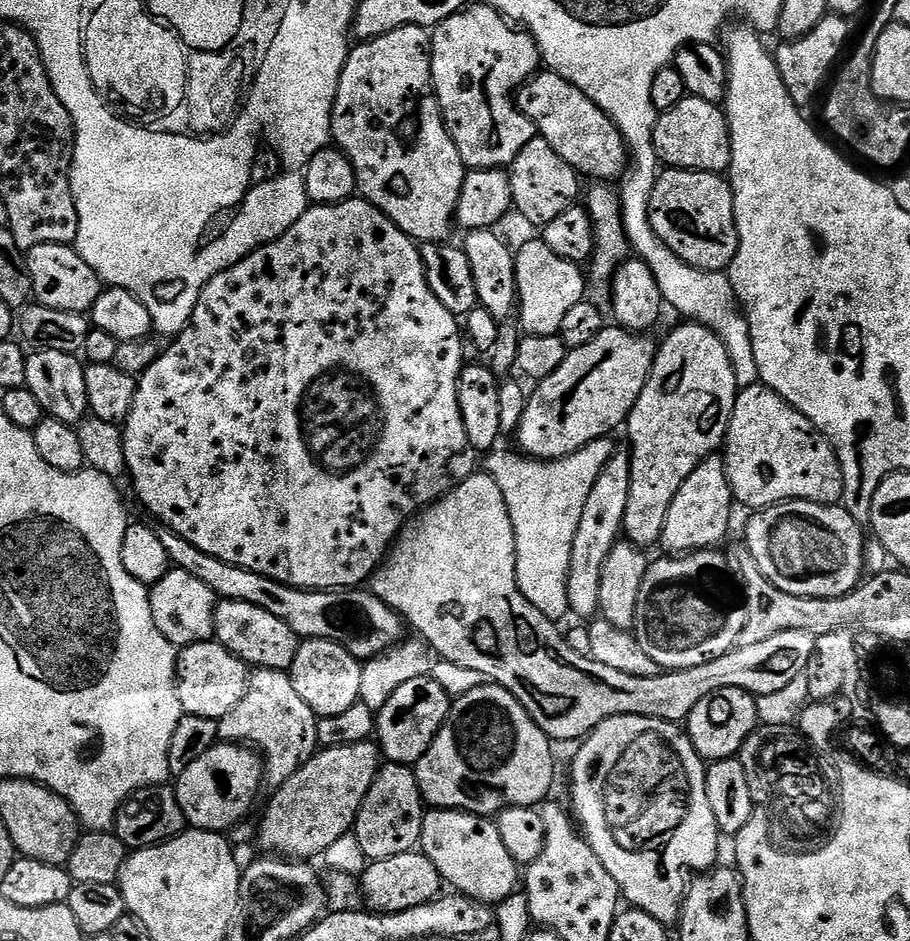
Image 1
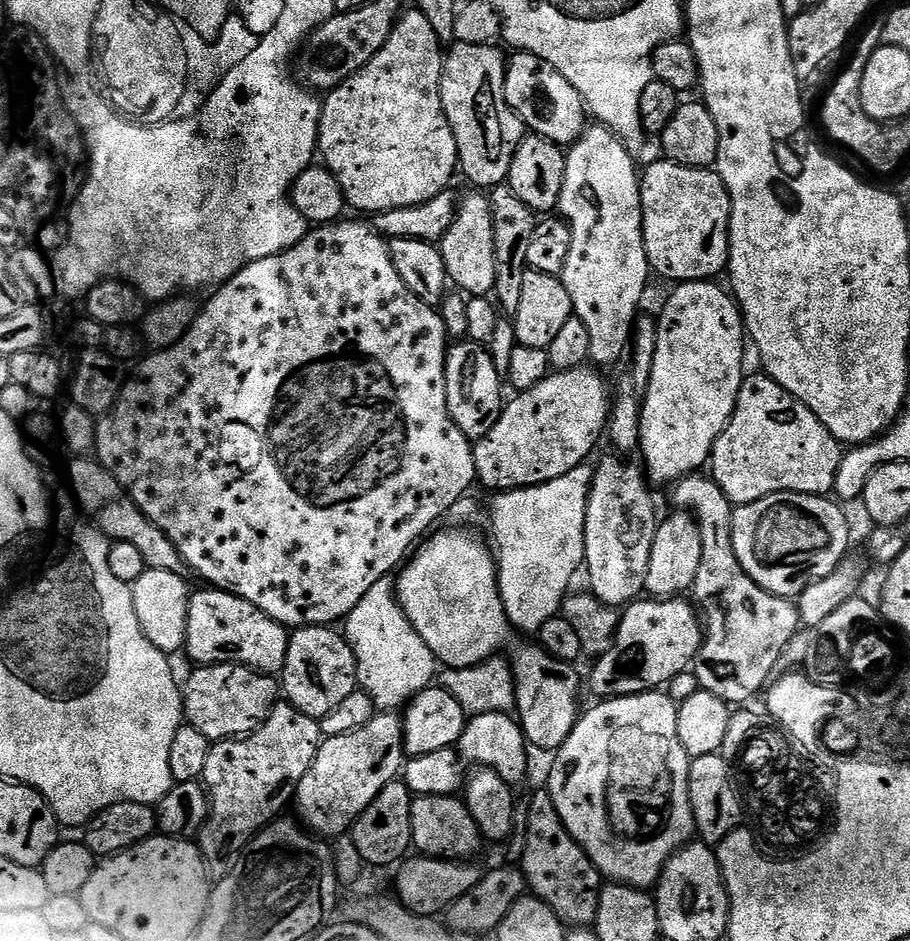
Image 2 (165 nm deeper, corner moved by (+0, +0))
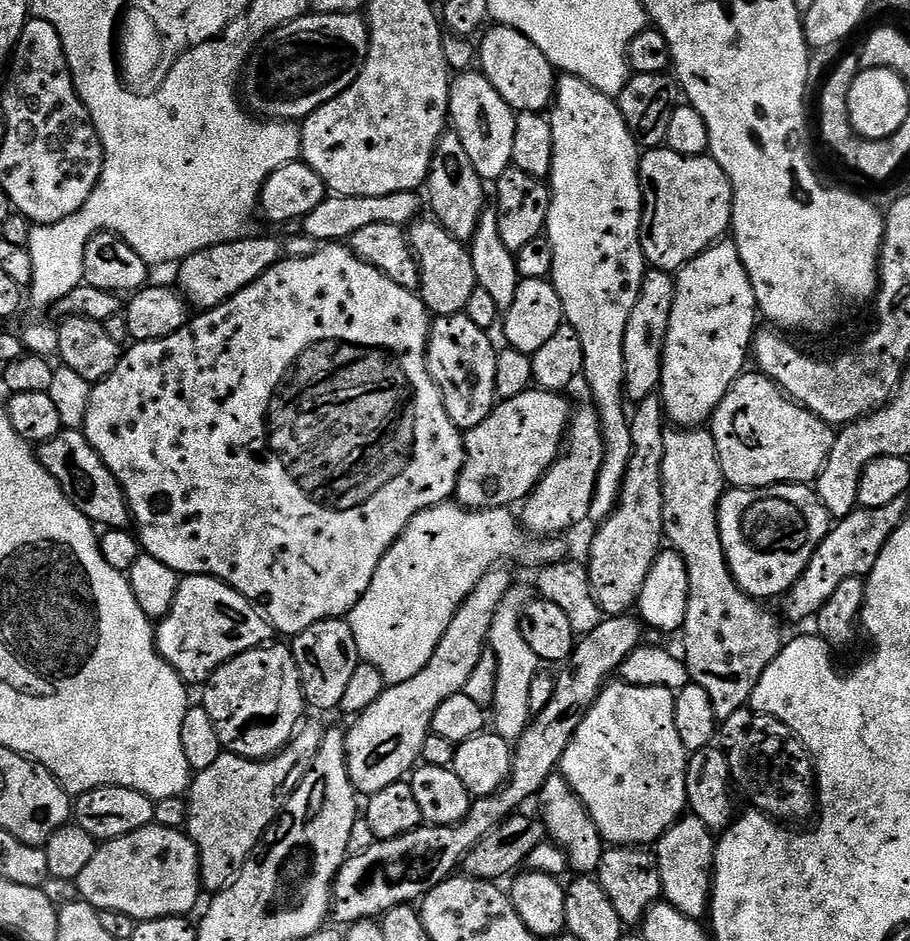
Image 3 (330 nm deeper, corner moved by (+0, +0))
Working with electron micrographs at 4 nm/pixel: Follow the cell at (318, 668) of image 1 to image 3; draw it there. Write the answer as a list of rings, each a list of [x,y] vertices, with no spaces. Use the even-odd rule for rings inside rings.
[[[347,619],[314,622],[314,626],[302,630],[294,637],[290,647],[296,659],[298,674],[302,678],[305,705],[309,709],[321,708],[324,712],[331,708],[339,709],[346,685],[350,683],[356,667],[362,663],[358,654],[358,642],[354,642],[354,630]]]

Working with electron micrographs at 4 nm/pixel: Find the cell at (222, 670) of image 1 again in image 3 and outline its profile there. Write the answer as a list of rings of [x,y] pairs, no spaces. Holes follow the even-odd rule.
[[[275,644],[235,656],[230,662],[222,665],[203,685],[202,706],[206,714],[210,714],[210,722],[214,722],[214,730],[218,730],[220,746],[224,752],[233,752],[247,760],[266,760],[269,756],[277,756],[292,741],[305,719],[304,691],[296,659],[292,656],[291,647],[284,645],[283,648],[282,645]]]

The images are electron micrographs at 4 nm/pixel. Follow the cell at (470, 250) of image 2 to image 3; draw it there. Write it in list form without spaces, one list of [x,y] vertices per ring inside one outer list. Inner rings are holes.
[[[454,130],[445,131],[444,136],[436,144],[432,155],[432,165],[426,181],[426,204],[432,207],[431,215],[438,221],[449,236],[457,242],[471,241],[484,212],[485,181],[481,180],[478,170],[474,170],[474,162],[470,162],[470,154],[466,154],[466,146],[462,146],[462,138]]]

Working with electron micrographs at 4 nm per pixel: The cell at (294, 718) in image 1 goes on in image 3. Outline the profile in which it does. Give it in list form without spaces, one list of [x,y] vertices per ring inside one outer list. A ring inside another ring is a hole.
[[[307,724],[277,756],[247,760],[233,752],[224,752],[214,766],[195,773],[186,793],[186,831],[200,855],[200,882],[205,893],[225,892],[236,881],[242,866],[284,811],[302,778],[306,778],[310,766],[314,766],[325,729]]]

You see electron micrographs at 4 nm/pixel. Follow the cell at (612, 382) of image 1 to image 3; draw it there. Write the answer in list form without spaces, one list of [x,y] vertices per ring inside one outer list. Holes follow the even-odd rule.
[[[529,390],[518,398],[499,401],[486,422],[467,429],[463,433],[464,465],[455,499],[473,510],[507,508],[527,500],[565,447],[570,411],[564,399],[559,392]]]

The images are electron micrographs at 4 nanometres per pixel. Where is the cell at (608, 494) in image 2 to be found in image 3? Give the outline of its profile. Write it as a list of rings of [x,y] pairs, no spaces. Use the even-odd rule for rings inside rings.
[[[564,74],[557,79],[550,119],[554,134],[554,162],[550,177],[552,201],[546,229],[546,238],[554,250],[550,283],[558,290],[558,298],[562,298],[565,321],[578,330],[578,338],[582,338],[582,380],[592,391],[591,403],[600,416],[604,432],[604,465],[598,474],[596,493],[588,515],[589,521],[603,522],[616,508],[632,457],[630,416],[627,411],[624,413],[623,338],[646,275],[646,261],[640,245],[640,222],[644,219],[644,195],[640,189],[642,149],[630,134],[619,103],[576,76]]]

